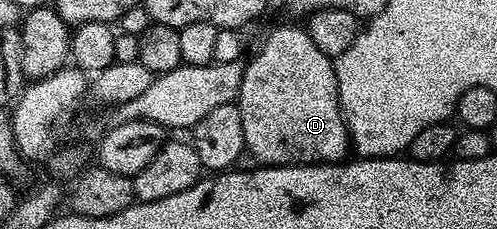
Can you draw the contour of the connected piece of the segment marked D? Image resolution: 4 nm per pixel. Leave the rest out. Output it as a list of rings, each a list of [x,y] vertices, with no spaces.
[[[283,24],[275,28],[263,40],[259,53],[250,61],[246,61],[243,69],[243,81],[239,87],[237,97],[239,113],[241,114],[241,130],[245,130],[246,151],[256,156],[258,163],[263,166],[282,166],[285,164],[338,164],[348,159],[347,152],[352,151],[351,135],[347,133],[347,124],[343,121],[343,112],[339,109],[339,91],[337,90],[337,78],[332,57],[321,54],[317,46],[313,46],[313,38],[309,38],[306,27],[290,28]]]

